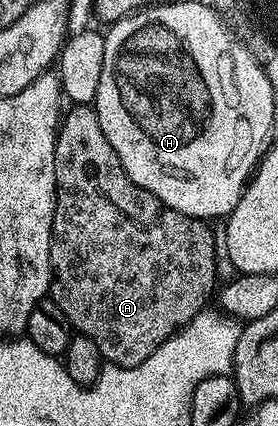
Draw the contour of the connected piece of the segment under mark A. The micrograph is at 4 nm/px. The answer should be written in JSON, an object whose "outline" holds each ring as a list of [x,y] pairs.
{"outline":[[[73,104],[68,107],[70,110],[64,111],[63,117],[60,119],[57,128],[57,143],[55,144],[55,180],[57,181],[57,203],[55,204],[55,212],[53,213],[53,235],[51,236],[51,248],[49,249],[49,269],[51,271],[51,281],[49,284],[49,294],[52,297],[53,303],[59,307],[63,312],[66,323],[76,333],[87,336],[91,340],[95,340],[95,348],[99,348],[102,359],[106,363],[115,366],[138,366],[143,364],[143,360],[147,360],[147,356],[151,356],[151,352],[155,352],[155,348],[159,348],[159,344],[163,344],[167,341],[171,335],[181,331],[186,324],[196,316],[196,314],[202,313],[206,309],[205,301],[210,301],[211,295],[214,293],[215,287],[218,285],[217,282],[217,248],[219,252],[219,246],[213,243],[213,234],[209,231],[210,223],[200,218],[192,218],[186,214],[180,214],[175,212],[169,206],[164,206],[151,192],[147,192],[143,188],[139,188],[139,184],[135,184],[131,180],[131,176],[127,176],[127,172],[123,168],[123,164],[119,160],[119,156],[115,156],[115,148],[111,148],[111,144],[107,140],[107,136],[103,136],[103,128],[99,124],[99,116],[97,115],[96,109],[89,104]]]}

